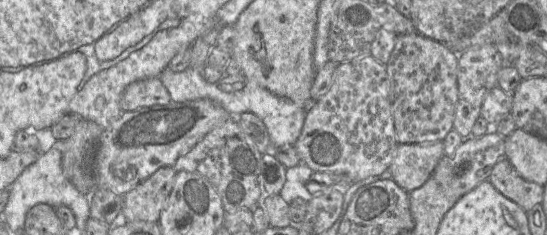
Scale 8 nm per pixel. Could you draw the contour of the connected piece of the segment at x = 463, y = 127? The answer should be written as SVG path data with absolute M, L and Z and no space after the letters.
M493 44L473 46L458 55L458 101L453 130L465 139L472 136L472 128L481 116L484 98L491 89L498 86L498 72L506 63Z

